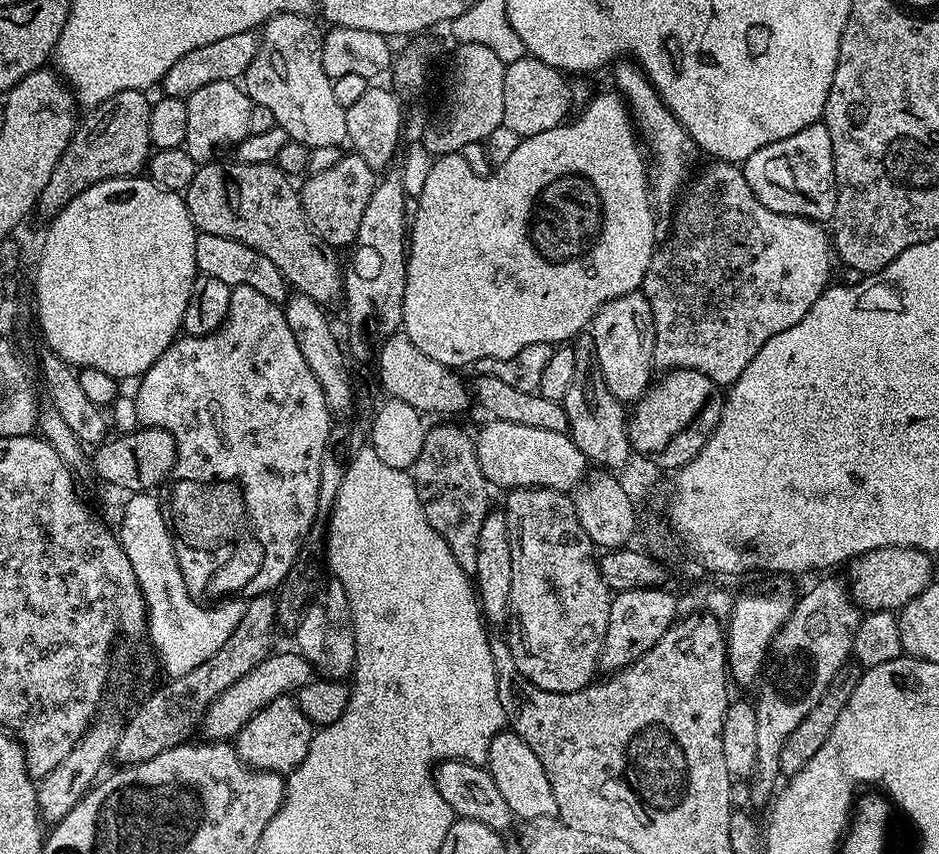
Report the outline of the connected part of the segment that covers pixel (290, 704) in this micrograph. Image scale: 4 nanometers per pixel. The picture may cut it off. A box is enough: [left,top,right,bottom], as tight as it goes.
[234,695,314,774]

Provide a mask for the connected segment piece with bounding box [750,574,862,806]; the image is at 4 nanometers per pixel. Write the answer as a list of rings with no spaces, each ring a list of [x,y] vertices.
[[[832,574],[825,576],[828,577],[818,581],[804,597],[801,595],[797,599],[790,618],[772,639],[770,659],[764,665],[762,679],[758,684],[760,693],[757,694],[756,700],[754,699],[758,718],[758,762],[750,777],[752,803],[756,806],[764,803],[767,805],[777,791],[776,779],[781,779],[782,776],[780,755],[786,738],[790,738],[794,726],[798,726],[798,722],[802,722],[802,718],[806,718],[810,714],[810,710],[814,710],[814,706],[818,706],[818,698],[822,698],[822,694],[826,694],[826,686],[830,686],[830,678],[834,678],[834,674],[838,674],[840,667],[849,663],[852,656],[854,634],[858,634],[862,609],[852,599],[852,593],[849,592],[847,583],[843,579],[835,580]]]

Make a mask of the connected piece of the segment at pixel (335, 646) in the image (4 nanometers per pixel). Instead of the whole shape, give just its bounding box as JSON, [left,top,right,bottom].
[294,578,356,681]

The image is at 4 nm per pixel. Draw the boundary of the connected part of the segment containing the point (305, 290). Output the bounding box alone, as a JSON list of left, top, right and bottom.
[183,163,342,300]

